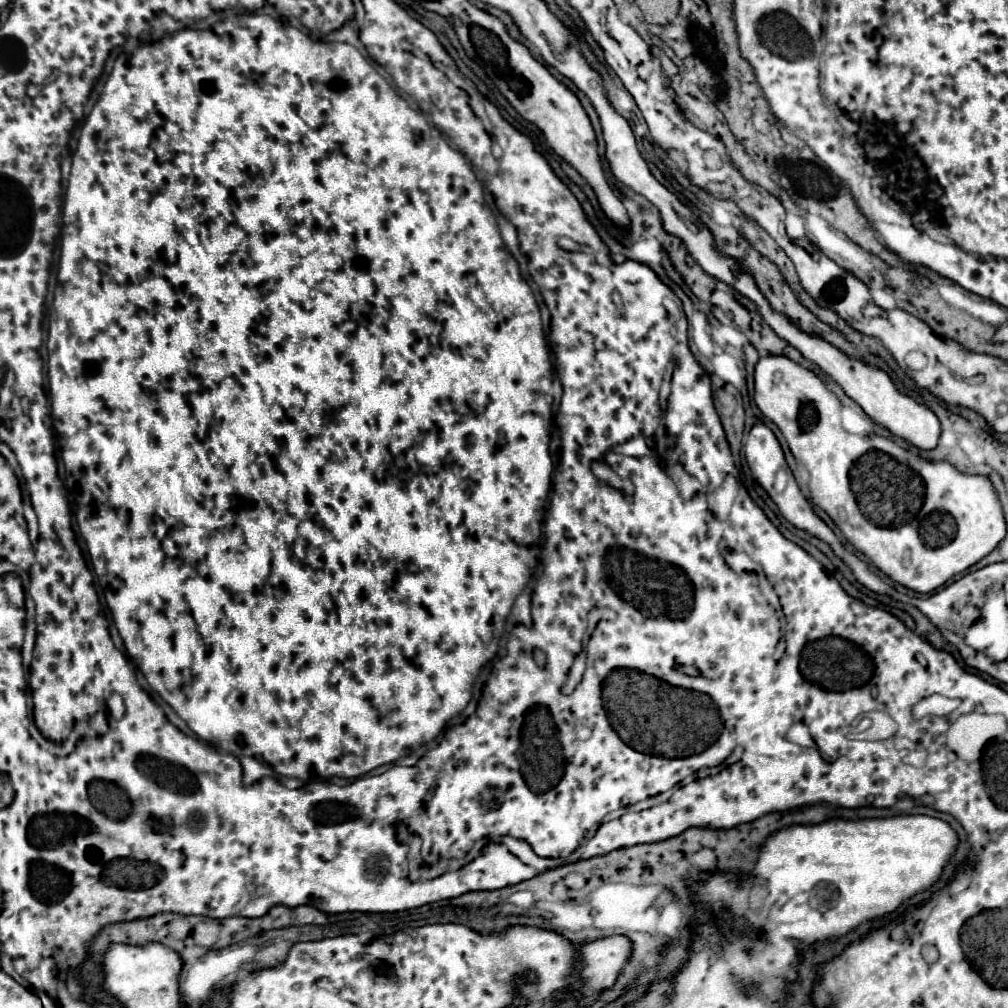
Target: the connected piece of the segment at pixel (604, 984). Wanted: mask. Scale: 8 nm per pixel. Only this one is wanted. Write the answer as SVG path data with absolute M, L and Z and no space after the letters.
M612 936L586 944L582 950L582 972L586 978L580 990L582 1002L590 1004L604 988L612 988L618 972L630 958L630 940L626 936Z

